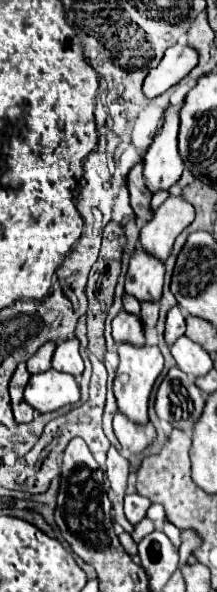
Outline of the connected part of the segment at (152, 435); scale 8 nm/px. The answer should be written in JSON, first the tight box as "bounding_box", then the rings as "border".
{"bounding_box":[113,412,157,456],"border":[[[117,412],[113,418],[113,430],[115,430],[115,436],[117,436],[121,448],[123,448],[123,454],[127,454],[127,456],[141,454],[157,438],[153,424],[145,424],[145,426],[133,424],[121,412]]]}

